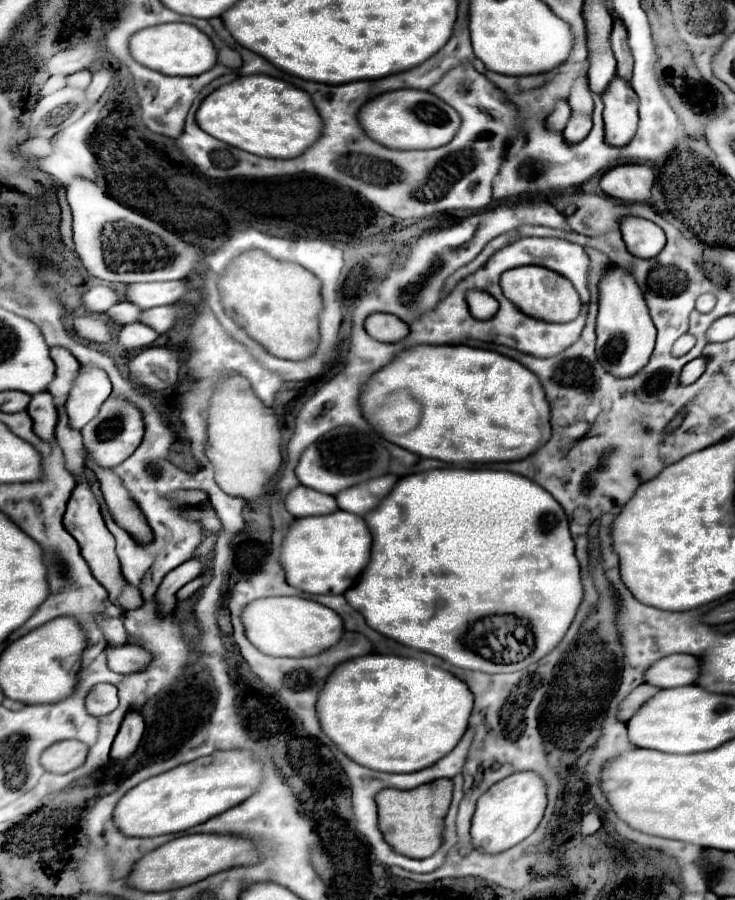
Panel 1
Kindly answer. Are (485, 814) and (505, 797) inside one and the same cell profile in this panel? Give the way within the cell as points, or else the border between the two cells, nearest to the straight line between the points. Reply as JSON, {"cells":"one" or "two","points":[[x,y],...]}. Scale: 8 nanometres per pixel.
{"cells":"one","points":[[498,809]]}

